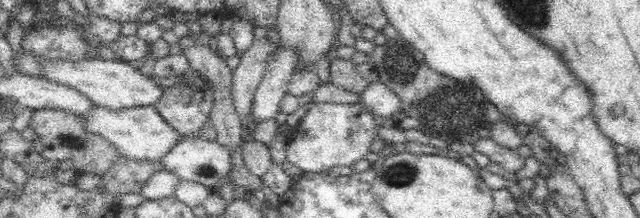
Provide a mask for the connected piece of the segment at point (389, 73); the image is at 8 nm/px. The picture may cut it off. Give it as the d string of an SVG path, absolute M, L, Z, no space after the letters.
M400 37L380 46L375 45L371 58L379 80L399 96L399 107L391 116L397 127L417 129L448 143L457 141L474 145L478 139L490 137L493 122L505 120L518 130L522 143L531 147L532 157L549 166L549 142L536 129L503 115L473 82L459 83L457 79L433 71L424 60L422 51L417 51Z

